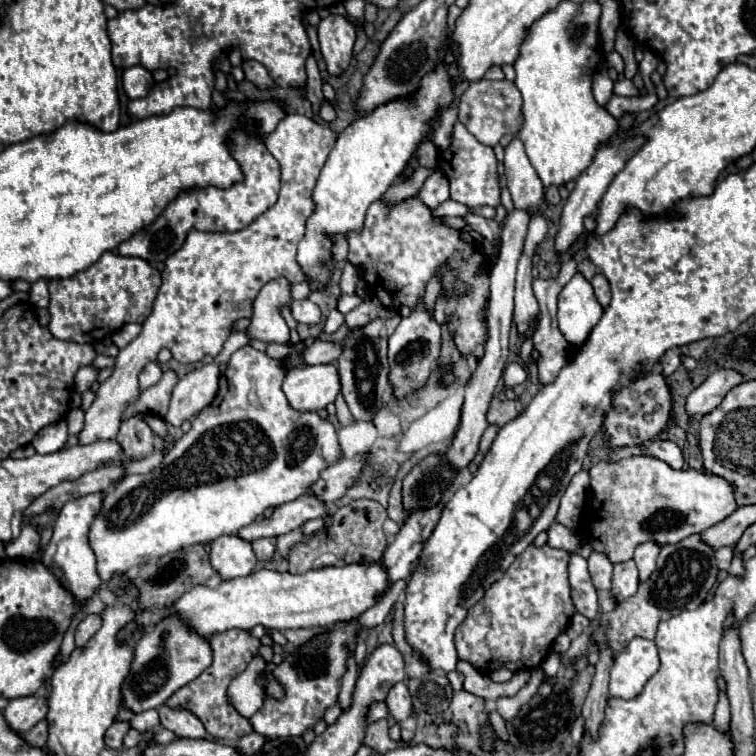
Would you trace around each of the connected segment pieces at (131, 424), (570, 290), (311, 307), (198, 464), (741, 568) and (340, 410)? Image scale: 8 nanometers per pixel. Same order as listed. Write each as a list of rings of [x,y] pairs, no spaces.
[[[133,414],[131,418],[123,420],[119,434],[113,440],[121,444],[125,456],[133,460],[141,460],[155,450],[155,434],[149,428],[149,424],[141,418],[141,414]]]
[[[577,272],[571,282],[559,294],[559,330],[569,344],[583,344],[591,328],[599,322],[603,314],[601,304],[595,300],[591,282]]]
[[[293,300],[291,302],[291,314],[301,324],[317,324],[321,318],[321,310],[311,300]]]
[[[243,346],[239,348],[237,352],[231,354],[229,362],[227,362],[227,370],[221,374],[221,380],[219,380],[219,392],[215,396],[215,400],[201,410],[201,414],[193,420],[193,426],[187,434],[183,434],[175,446],[165,454],[165,460],[159,468],[151,470],[149,474],[133,474],[133,476],[125,476],[121,480],[119,486],[115,486],[113,492],[107,492],[105,494],[105,500],[103,500],[103,508],[101,512],[97,514],[95,522],[91,524],[91,532],[89,532],[89,544],[97,556],[97,572],[101,576],[103,582],[107,582],[113,574],[117,572],[127,572],[129,568],[141,564],[141,562],[147,562],[155,556],[165,556],[167,552],[177,552],[179,548],[187,548],[191,544],[205,544],[205,542],[211,542],[223,534],[237,534],[239,528],[251,524],[255,518],[259,518],[267,508],[275,508],[275,506],[281,506],[285,502],[291,502],[291,500],[297,500],[299,496],[303,496],[317,480],[319,480],[319,474],[323,468],[331,466],[335,460],[343,458],[343,450],[337,442],[337,430],[333,426],[331,420],[327,418],[321,418],[317,412],[301,412],[301,410],[295,410],[287,396],[283,394],[281,390],[281,384],[287,376],[287,366],[283,360],[277,360],[277,358],[271,358],[267,356],[267,352],[259,352],[251,346]]]
[[[733,552],[733,562],[731,562],[731,568],[729,568],[729,576],[737,576],[737,578],[745,576],[745,560],[743,560],[741,552]]]
[[[341,394],[337,396],[335,406],[337,406],[337,418],[339,418],[339,424],[341,424],[341,426],[349,426],[349,424],[353,422],[353,418],[351,418],[351,412],[349,412],[349,408],[347,408],[347,404],[345,404],[345,400],[343,400]]]

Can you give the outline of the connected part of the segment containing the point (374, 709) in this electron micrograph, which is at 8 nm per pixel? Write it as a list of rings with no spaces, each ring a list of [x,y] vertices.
[[[375,702],[371,704],[369,708],[369,714],[367,714],[367,722],[375,722],[375,720],[381,720],[381,718],[387,718],[387,706],[383,702]]]

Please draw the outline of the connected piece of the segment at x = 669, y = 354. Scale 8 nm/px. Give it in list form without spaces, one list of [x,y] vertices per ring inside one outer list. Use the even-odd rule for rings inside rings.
[[[671,348],[671,350],[667,350],[667,352],[661,356],[659,364],[663,366],[663,374],[665,374],[665,376],[673,374],[673,372],[677,370],[677,366],[681,364],[681,352],[679,352],[679,348]]]

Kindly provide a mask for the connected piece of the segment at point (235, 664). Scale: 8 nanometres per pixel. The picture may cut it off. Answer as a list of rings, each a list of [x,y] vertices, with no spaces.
[[[239,628],[215,634],[209,640],[211,640],[211,648],[213,648],[213,664],[199,678],[195,678],[191,684],[185,684],[183,688],[179,688],[179,692],[175,692],[175,696],[171,696],[171,700],[167,700],[167,704],[189,708],[203,722],[205,730],[215,740],[223,740],[223,742],[233,744],[239,738],[243,738],[245,734],[251,734],[253,728],[251,728],[249,720],[243,718],[235,710],[235,706],[229,702],[227,688],[229,688],[231,680],[247,668],[249,660],[255,656],[261,642],[255,636],[251,636],[247,630],[239,630]]]

